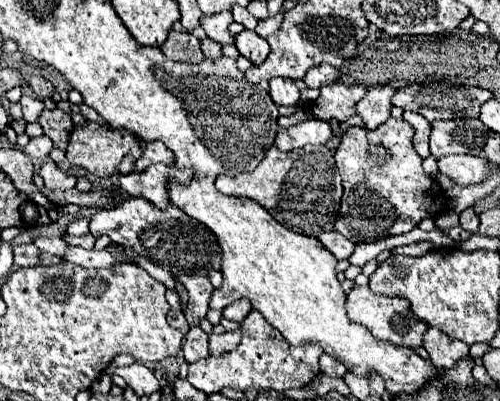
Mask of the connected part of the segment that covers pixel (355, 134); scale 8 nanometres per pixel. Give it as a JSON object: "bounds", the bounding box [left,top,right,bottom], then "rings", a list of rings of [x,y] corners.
{"bounds":[334,117,444,243],"rings":[[[390,117],[376,131],[350,127],[334,153],[342,175],[342,205],[334,231],[352,243],[374,243],[382,237],[412,231],[422,219],[444,209],[444,197],[434,179],[422,171],[422,159],[412,147],[414,129],[404,119]]]}

